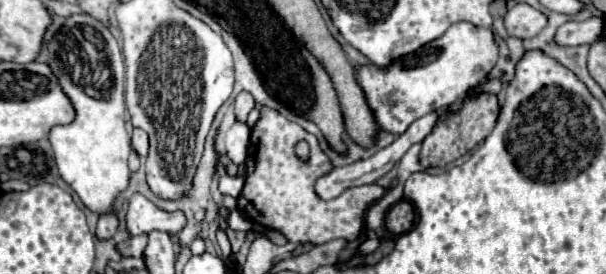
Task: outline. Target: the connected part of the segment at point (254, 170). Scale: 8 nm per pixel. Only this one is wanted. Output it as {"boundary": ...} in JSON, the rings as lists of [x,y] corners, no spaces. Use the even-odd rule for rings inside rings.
{"boundary":[[[263,107],[261,117],[251,129],[249,155],[247,155],[247,175],[241,197],[251,203],[251,211],[241,211],[249,221],[263,225],[267,229],[281,231],[291,243],[327,243],[331,239],[355,241],[365,223],[365,211],[373,201],[383,195],[383,187],[377,183],[345,189],[337,199],[323,201],[317,197],[313,185],[319,177],[333,169],[329,157],[321,151],[315,135],[307,133],[301,125],[285,119],[279,111]],[[305,139],[311,147],[311,159],[307,163],[299,161],[295,155],[295,143]]]}

